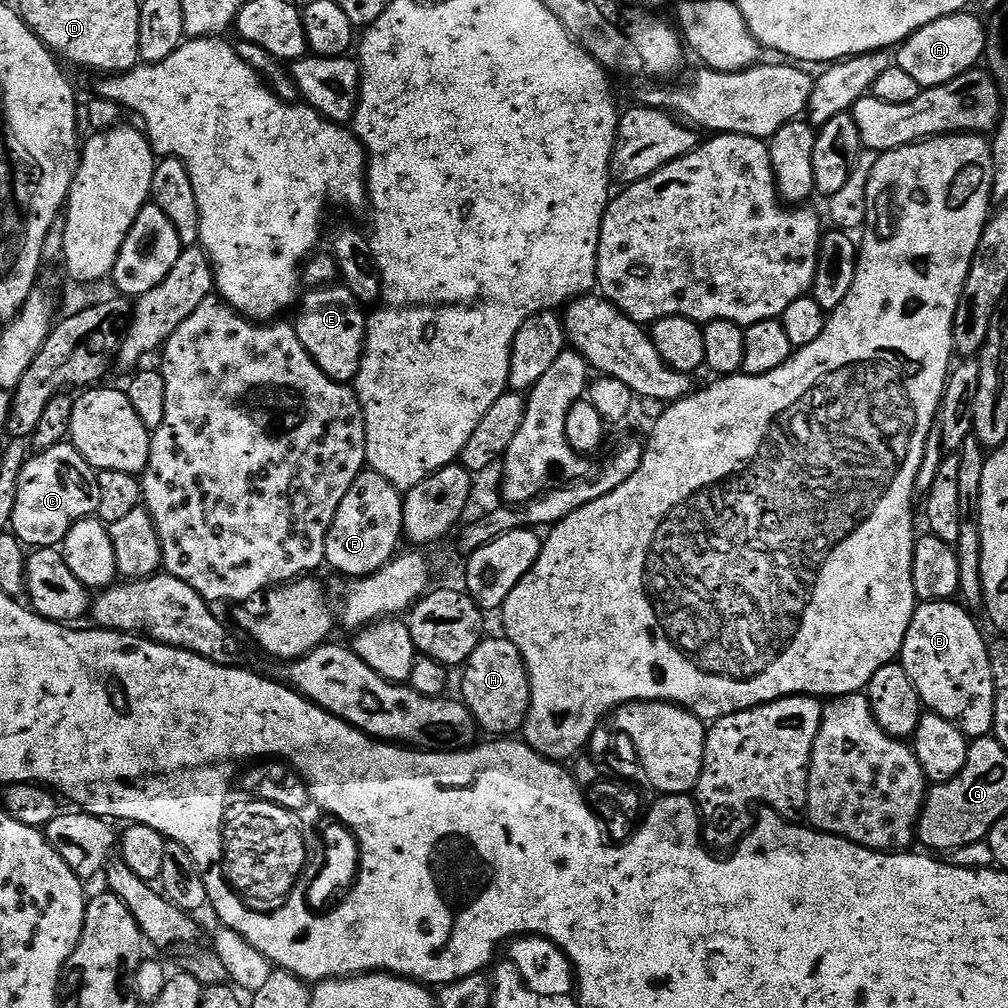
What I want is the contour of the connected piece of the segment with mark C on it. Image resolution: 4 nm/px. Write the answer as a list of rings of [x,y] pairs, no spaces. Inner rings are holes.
[[[65,442],[45,452],[29,455],[22,466],[10,531],[29,549],[54,548],[63,545],[66,534],[70,534],[70,526],[95,517],[97,510],[97,469],[88,465],[71,442]]]

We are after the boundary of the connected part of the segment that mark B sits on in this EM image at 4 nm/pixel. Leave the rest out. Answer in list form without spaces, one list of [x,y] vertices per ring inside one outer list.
[[[930,600],[917,603],[916,613],[910,622],[910,630],[906,630],[906,638],[904,639],[904,645],[900,651],[898,660],[899,663],[904,665],[906,674],[910,674],[910,678],[920,695],[921,705],[927,711],[938,714],[942,718],[946,718],[950,722],[957,724],[963,730],[965,736],[975,738],[978,736],[987,736],[993,731],[996,722],[996,683],[992,677],[992,663],[988,657],[989,641],[987,639],[984,641],[984,636],[980,633],[980,628],[976,625],[976,620],[971,615],[975,616],[963,603],[953,602],[952,600]]]

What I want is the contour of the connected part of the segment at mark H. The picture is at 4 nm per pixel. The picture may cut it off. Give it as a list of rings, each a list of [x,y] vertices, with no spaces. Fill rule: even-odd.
[[[507,638],[488,639],[481,639],[474,654],[470,654],[467,664],[463,665],[464,681],[460,684],[459,695],[462,703],[472,711],[481,733],[489,732],[487,735],[492,738],[508,738],[524,727],[528,708],[532,705],[532,687],[518,646]]]

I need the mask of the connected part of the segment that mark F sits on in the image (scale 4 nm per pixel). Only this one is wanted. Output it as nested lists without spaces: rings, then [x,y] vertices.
[[[365,470],[350,490],[346,490],[346,498],[342,498],[338,514],[334,514],[334,522],[326,534],[324,564],[347,578],[369,576],[392,561],[401,547],[403,536],[404,496],[394,485],[386,482],[382,474]]]

